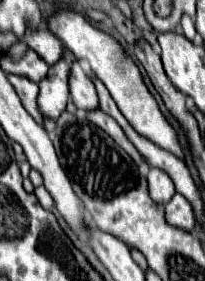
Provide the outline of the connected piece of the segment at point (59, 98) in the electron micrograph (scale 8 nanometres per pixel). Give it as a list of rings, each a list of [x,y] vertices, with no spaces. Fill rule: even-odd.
[[[64,57],[50,67],[44,81],[40,81],[40,95],[38,95],[38,109],[44,117],[58,119],[66,109],[70,97],[70,85],[66,81],[66,73],[70,73],[70,61]]]

